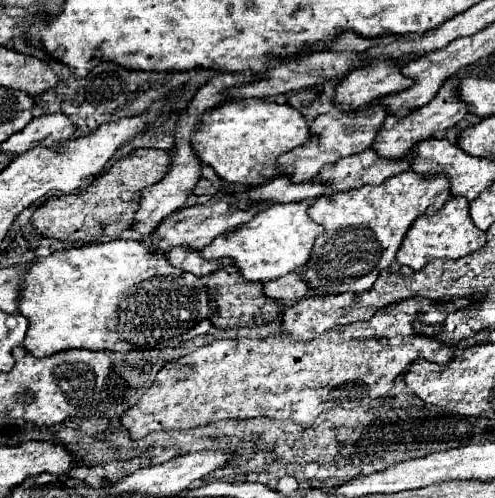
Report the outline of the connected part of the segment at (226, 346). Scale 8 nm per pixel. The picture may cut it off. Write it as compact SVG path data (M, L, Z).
M410 298L378 310L368 322L336 326L314 340L278 340L276 336L266 340L216 340L210 346L202 346L180 358L178 362L166 364L146 394L126 410L122 416L122 426L128 426L132 440L142 440L152 432L190 432L220 420L244 420L260 416L278 422L290 420L296 424L312 424L318 414L330 408L356 408L370 404L374 398L390 392L394 378L402 374L414 360L424 358L436 364L450 362L456 344L442 344L420 336L414 332L412 320L416 314L422 314L426 324L442 324L446 314L452 310L456 310L454 302L436 304L426 298Z

